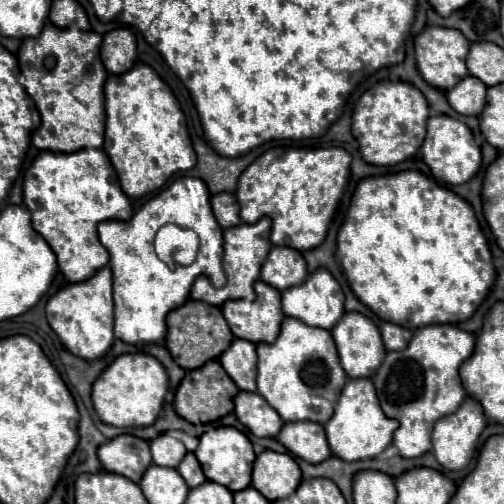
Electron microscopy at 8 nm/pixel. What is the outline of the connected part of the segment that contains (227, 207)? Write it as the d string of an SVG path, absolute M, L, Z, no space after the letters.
M218 193L212 197L212 211L216 215L216 221L222 229L234 227L240 223L238 215L238 201L232 193Z

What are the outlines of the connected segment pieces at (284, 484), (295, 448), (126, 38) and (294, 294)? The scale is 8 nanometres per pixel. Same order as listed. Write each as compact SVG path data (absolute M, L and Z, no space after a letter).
M262 451L254 461L252 487L266 499L276 501L292 495L302 481L300 467L288 453Z
M296 421L286 423L276 437L292 455L308 461L322 463L330 457L330 447L326 445L326 433L320 423Z
M120 27L103 36L100 57L108 73L122 75L134 67L137 58L135 35L128 27Z
M318 269L300 287L290 287L282 291L282 311L286 317L294 317L304 321L306 325L330 331L338 323L338 319L344 315L344 293L338 281L330 275L330 271Z

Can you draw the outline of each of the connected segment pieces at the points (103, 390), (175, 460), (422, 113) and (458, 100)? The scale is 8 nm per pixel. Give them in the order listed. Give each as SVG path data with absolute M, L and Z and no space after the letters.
M146 353L120 355L94 381L92 403L102 423L114 427L148 427L156 421L168 391L168 375L162 363Z
M158 435L156 439L150 441L150 451L152 451L152 461L154 465L160 465L160 467L172 467L176 469L180 465L180 461L184 459L184 455L188 453L186 447L170 437L170 435Z
M380 81L368 89L352 117L352 135L360 145L360 153L370 165L398 165L418 153L422 137L426 137L426 121L430 107L424 95L404 81Z
M468 75L454 89L446 91L446 99L460 115L480 115L486 105L486 85Z

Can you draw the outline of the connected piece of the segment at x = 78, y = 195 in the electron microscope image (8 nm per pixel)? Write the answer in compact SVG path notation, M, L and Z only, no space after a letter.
M82 149L76 153L52 153L42 151L32 167L24 175L24 205L32 213L32 227L38 231L46 243L54 249L58 257L58 267L70 283L90 279L98 269L108 265L108 253L98 241L98 223L102 221L128 221L132 217L132 205L118 185L118 177L110 159L102 149Z

